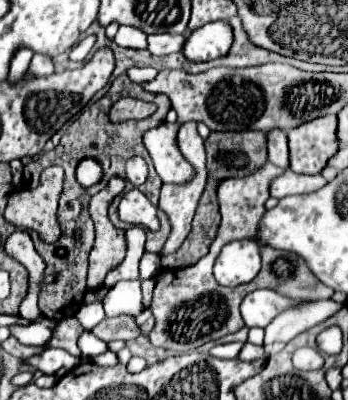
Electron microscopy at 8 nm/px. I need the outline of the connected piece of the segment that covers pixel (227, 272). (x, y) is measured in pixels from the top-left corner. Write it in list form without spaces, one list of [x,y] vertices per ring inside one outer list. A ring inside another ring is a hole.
[[[233,242],[227,244],[217,262],[215,262],[215,278],[221,286],[239,286],[245,282],[251,282],[261,268],[259,248],[255,242]]]

